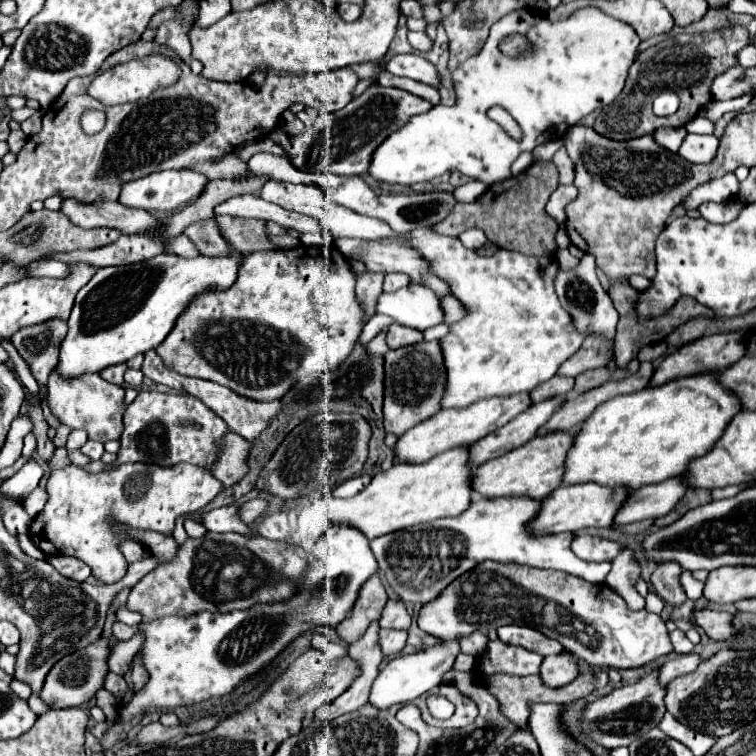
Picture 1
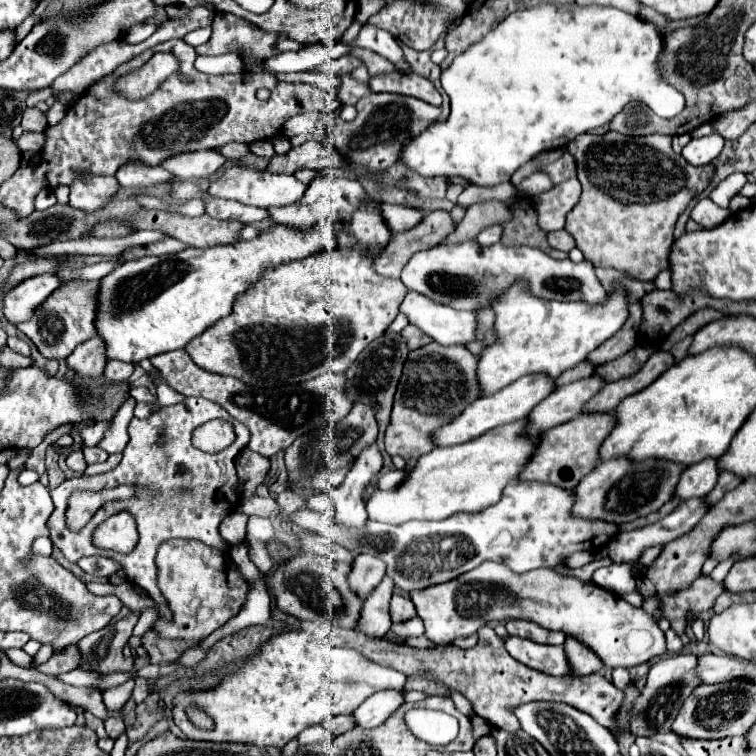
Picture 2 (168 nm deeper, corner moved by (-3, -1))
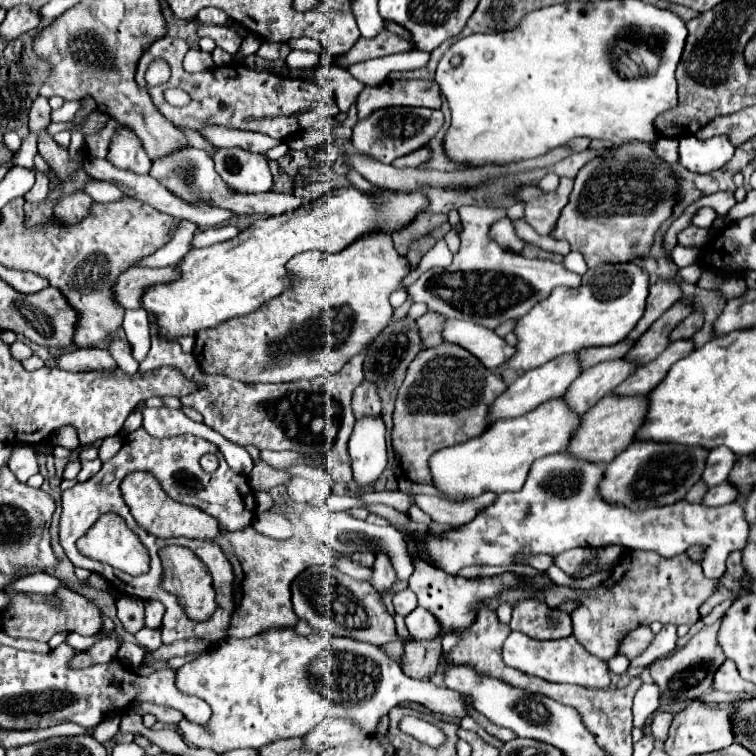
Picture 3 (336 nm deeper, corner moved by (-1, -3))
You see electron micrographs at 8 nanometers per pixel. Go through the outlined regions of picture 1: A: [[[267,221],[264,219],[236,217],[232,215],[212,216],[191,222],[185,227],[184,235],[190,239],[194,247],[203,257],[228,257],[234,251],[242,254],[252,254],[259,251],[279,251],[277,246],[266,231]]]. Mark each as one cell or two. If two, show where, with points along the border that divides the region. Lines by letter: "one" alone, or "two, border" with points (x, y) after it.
A: two, border (215, 216), (217, 226), (235, 250)

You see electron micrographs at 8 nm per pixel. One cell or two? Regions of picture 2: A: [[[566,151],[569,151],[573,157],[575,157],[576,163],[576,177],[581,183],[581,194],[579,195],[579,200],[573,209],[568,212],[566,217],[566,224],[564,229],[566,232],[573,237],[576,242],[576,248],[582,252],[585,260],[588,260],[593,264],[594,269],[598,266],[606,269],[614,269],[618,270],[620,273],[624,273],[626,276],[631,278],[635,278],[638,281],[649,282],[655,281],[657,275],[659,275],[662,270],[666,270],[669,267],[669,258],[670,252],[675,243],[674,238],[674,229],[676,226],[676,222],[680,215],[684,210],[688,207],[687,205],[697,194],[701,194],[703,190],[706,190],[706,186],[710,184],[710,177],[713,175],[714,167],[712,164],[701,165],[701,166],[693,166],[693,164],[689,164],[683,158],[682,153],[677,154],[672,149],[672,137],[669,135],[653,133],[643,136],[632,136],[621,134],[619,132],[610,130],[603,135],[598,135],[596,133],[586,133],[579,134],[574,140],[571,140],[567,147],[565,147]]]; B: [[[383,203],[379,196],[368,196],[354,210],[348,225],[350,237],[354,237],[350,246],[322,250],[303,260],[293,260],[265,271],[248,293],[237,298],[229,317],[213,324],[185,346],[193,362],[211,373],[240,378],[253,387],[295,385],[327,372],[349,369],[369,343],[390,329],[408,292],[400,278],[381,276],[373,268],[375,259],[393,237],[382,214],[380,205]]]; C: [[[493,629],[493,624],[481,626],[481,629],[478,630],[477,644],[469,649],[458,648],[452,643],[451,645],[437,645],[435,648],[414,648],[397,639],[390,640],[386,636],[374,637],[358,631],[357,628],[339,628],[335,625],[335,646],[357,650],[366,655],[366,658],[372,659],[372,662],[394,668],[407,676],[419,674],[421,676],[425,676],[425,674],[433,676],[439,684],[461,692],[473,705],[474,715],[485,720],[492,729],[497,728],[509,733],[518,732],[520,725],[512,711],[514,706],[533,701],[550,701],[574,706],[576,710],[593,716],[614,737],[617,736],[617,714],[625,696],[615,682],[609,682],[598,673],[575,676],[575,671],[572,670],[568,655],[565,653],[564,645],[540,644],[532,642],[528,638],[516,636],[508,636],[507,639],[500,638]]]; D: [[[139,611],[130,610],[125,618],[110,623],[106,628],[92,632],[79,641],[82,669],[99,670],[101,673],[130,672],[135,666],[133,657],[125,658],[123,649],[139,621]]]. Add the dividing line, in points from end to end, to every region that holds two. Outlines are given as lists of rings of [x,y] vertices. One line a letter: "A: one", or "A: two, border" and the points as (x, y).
A: one
B: one
C: two, border (506, 639), (504, 641), (504, 648), (525, 665), (555, 676), (574, 676)
D: one

